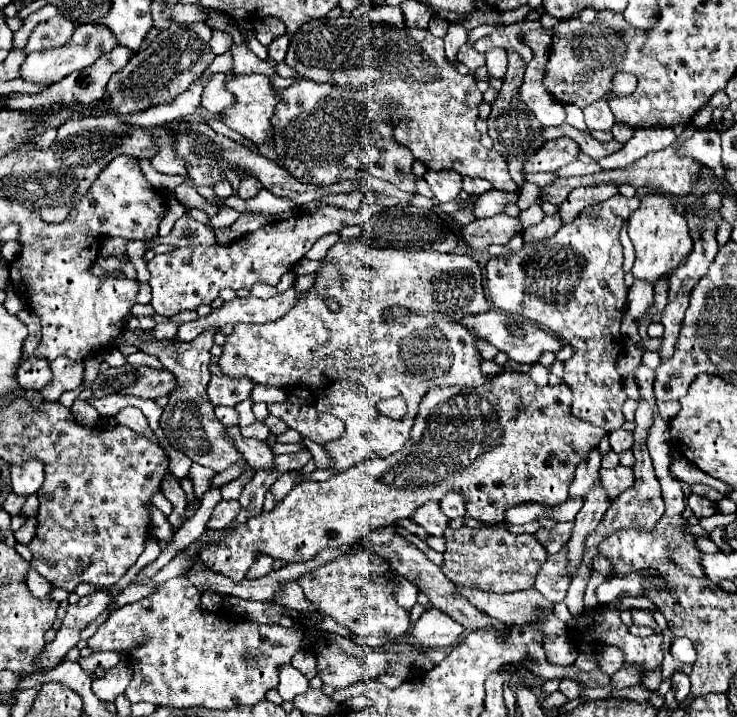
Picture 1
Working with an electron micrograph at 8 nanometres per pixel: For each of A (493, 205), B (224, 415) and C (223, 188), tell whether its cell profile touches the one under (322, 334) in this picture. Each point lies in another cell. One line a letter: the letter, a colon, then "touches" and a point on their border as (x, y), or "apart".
A: apart
B: apart
C: apart

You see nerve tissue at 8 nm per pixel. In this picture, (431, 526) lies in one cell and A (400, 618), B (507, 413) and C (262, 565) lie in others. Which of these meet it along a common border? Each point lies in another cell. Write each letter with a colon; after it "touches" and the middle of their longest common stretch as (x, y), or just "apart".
A: apart
B: touches (421, 505)
C: apart

